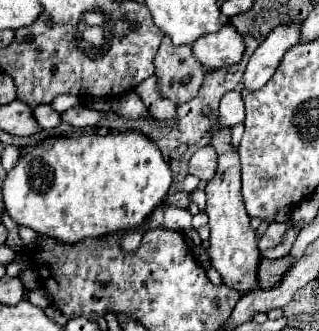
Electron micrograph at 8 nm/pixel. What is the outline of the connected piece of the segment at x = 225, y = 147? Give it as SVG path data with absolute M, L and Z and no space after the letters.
M219 118L213 120L211 124L211 146L217 150L219 156L219 166L211 182L207 182L205 194L207 194L207 216L209 216L209 244L211 248L209 258L211 266L221 274L225 286L239 290L241 294L257 288L257 258L261 258L257 250L257 240L255 240L255 230L249 226L249 216L245 212L245 202L241 196L241 164L239 164L239 154L235 152L231 144L231 128L221 126Z

